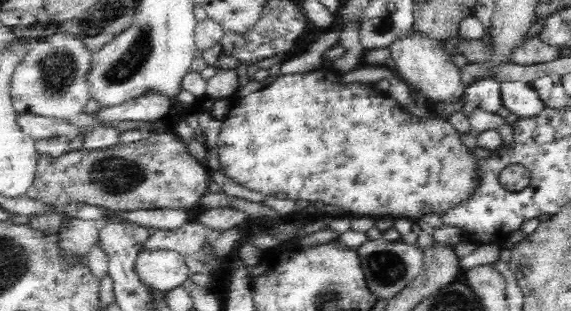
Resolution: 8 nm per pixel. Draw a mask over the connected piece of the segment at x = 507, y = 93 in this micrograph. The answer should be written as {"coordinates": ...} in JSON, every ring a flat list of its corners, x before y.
{"coordinates":[[503,81,500,93,503,106,509,109,511,117,533,117,546,107,530,83]]}

